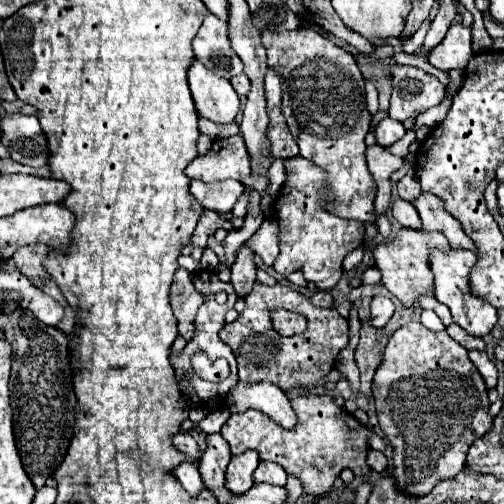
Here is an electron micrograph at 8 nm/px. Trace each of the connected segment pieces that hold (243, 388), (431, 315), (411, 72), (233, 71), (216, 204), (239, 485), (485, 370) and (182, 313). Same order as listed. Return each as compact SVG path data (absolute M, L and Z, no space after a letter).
M239 382L231 390L231 396L227 396L227 408L231 412L243 412L247 408L255 408L267 414L281 428L293 430L297 426L297 416L287 396L277 386L267 382L259 382L259 384Z
M421 310L419 322L429 330L445 330L445 324L441 322L441 318L433 310Z
M381 66L393 78L393 94L389 116L393 120L417 118L421 112L437 106L445 98L445 86L417 66Z
M207 16L193 40L193 52L207 68L213 68L217 76L231 80L233 76L243 72L241 60L235 56L229 40L229 30L223 20L217 16Z
M191 180L191 194L203 204L207 210L215 212L231 212L235 202L243 194L243 184L239 180L221 180L221 182L203 182Z
M247 450L243 454L237 454L231 458L225 474L225 486L233 494L243 494L247 492L255 482L253 482L253 472L259 464L259 454L255 450Z
M469 350L469 360L481 372L487 388L495 388L495 384L497 384L497 368L493 364L493 358L487 354L487 350Z
M179 268L179 272L175 272L175 282L171 284L169 300L179 320L179 334L185 336L185 340L189 340L193 336L193 320L197 308L205 302L205 298L195 290L193 274L189 270Z

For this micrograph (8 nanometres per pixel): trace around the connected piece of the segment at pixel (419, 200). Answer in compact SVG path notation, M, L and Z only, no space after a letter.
M421 192L413 200L413 206L417 208L417 212L423 220L423 230L443 232L453 248L467 248L467 250L475 252L475 244L471 244L471 238L467 238L459 220L453 218L445 210L445 204L441 198L437 198L435 194L431 196L431 192Z

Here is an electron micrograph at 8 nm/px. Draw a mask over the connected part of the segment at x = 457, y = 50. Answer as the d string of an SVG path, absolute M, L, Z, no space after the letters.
M459 22L453 24L443 42L429 52L429 62L441 70L453 70L453 68L463 70L471 60L471 56L473 56L471 28Z

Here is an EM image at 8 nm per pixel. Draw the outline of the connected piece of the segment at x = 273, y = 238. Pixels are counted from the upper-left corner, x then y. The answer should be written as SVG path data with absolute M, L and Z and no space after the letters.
M265 218L261 228L247 240L247 244L255 248L267 266L273 266L275 258L279 256L279 224L273 218Z

